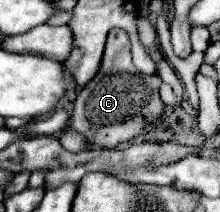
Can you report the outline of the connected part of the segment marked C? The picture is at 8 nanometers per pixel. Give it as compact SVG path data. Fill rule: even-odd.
M112 29L108 33L102 65L96 77L80 91L74 101L74 111L70 117L70 127L82 133L88 143L96 147L118 147L134 137L146 135L164 123L166 105L162 103L158 89L162 79L158 73L142 75L134 69L130 57L130 39L126 31Z

